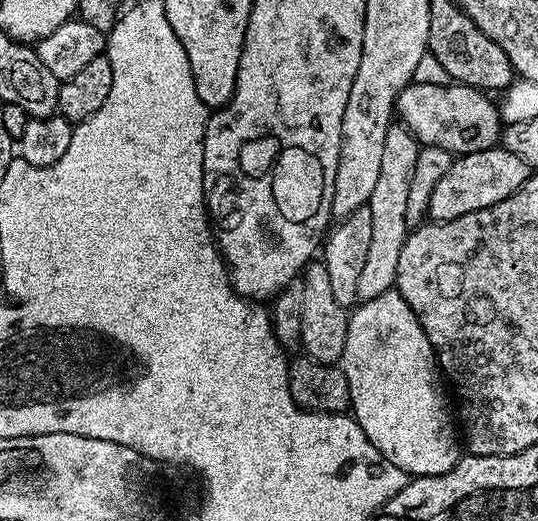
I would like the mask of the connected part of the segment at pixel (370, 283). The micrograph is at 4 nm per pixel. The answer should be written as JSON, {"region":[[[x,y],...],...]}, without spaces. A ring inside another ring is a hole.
{"region":[[[394,124],[386,132],[380,174],[366,207],[370,212],[370,249],[362,267],[362,276],[358,279],[360,302],[374,300],[374,296],[380,296],[396,285],[398,256],[402,256],[402,244],[410,233],[406,224],[406,195],[410,193],[410,176],[414,176],[414,164],[418,164],[421,149],[415,136],[403,124]]]}

